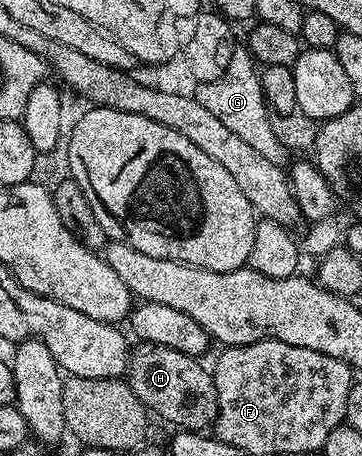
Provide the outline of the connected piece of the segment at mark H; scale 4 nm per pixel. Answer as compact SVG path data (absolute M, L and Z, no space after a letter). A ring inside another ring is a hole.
M141 343L136 347L130 352L126 383L134 390L134 394L145 409L153 417L161 416L166 423L177 424L175 427L185 432L204 432L211 429L216 423L216 414L220 410L211 371L207 367L204 369L197 357L187 356L178 350L170 350L161 344Z

